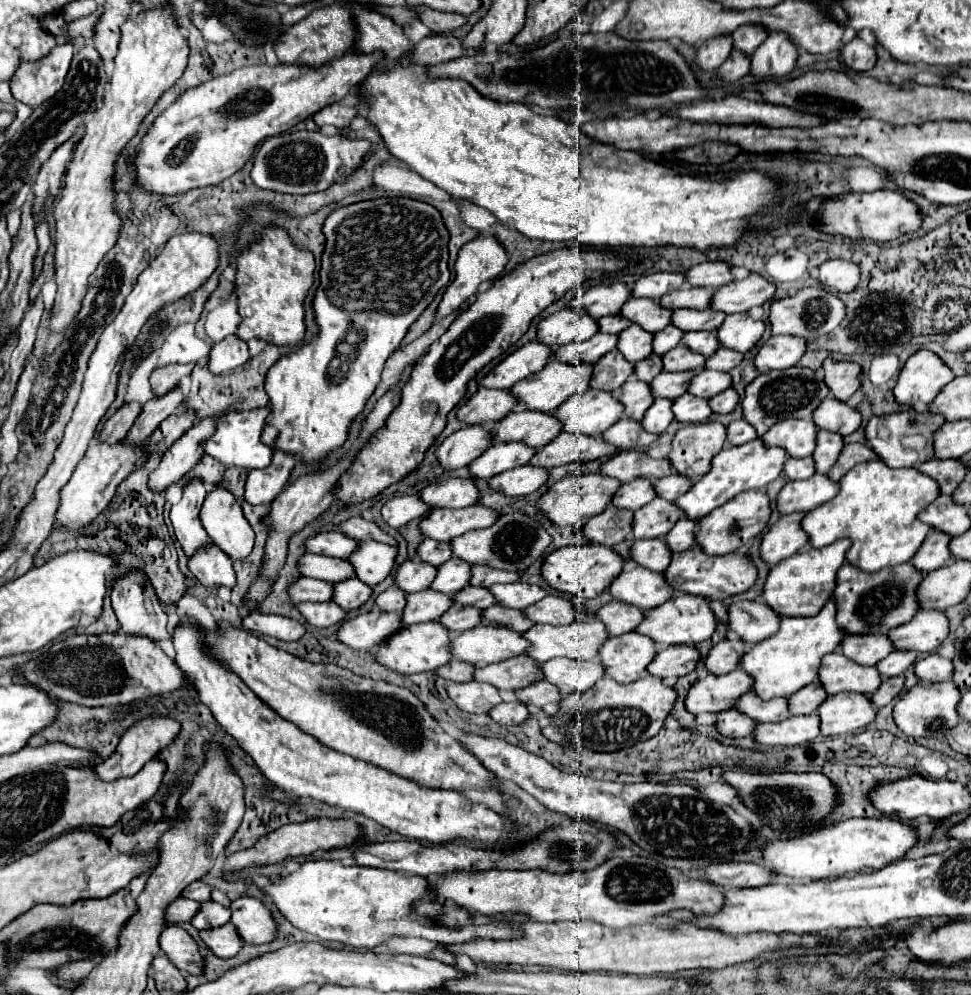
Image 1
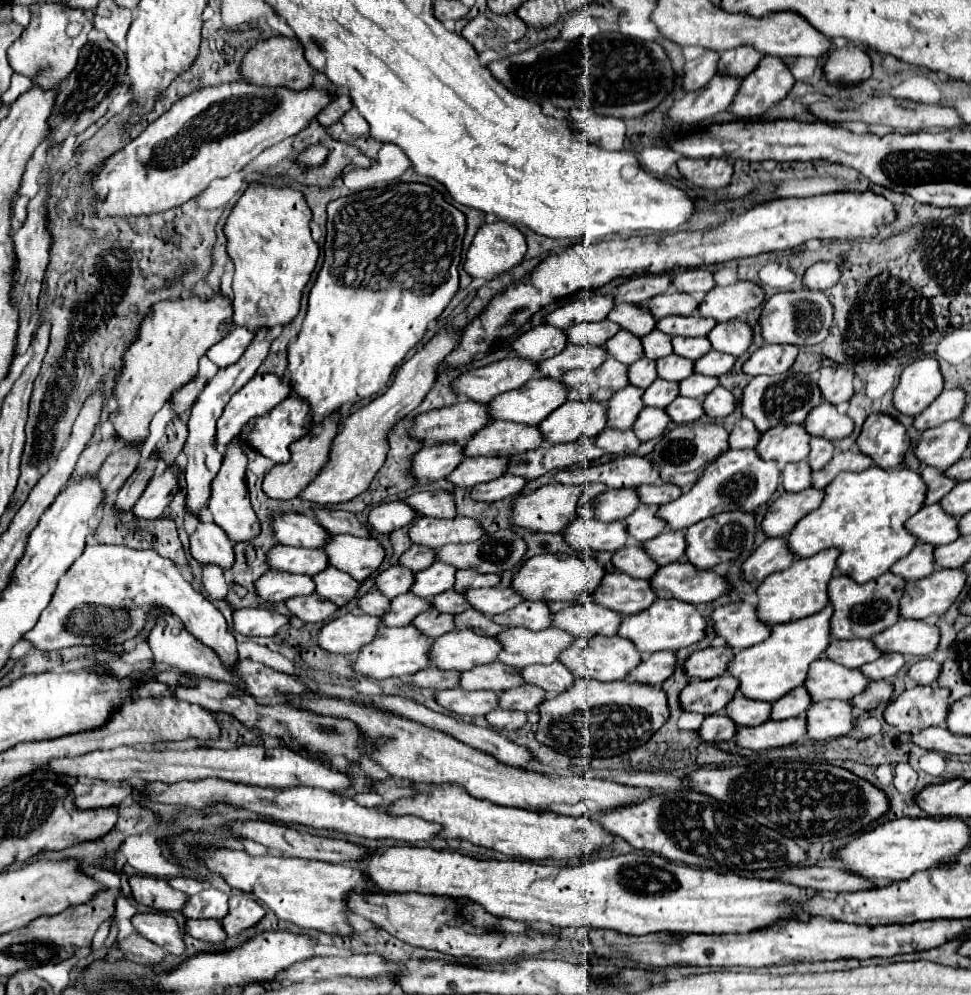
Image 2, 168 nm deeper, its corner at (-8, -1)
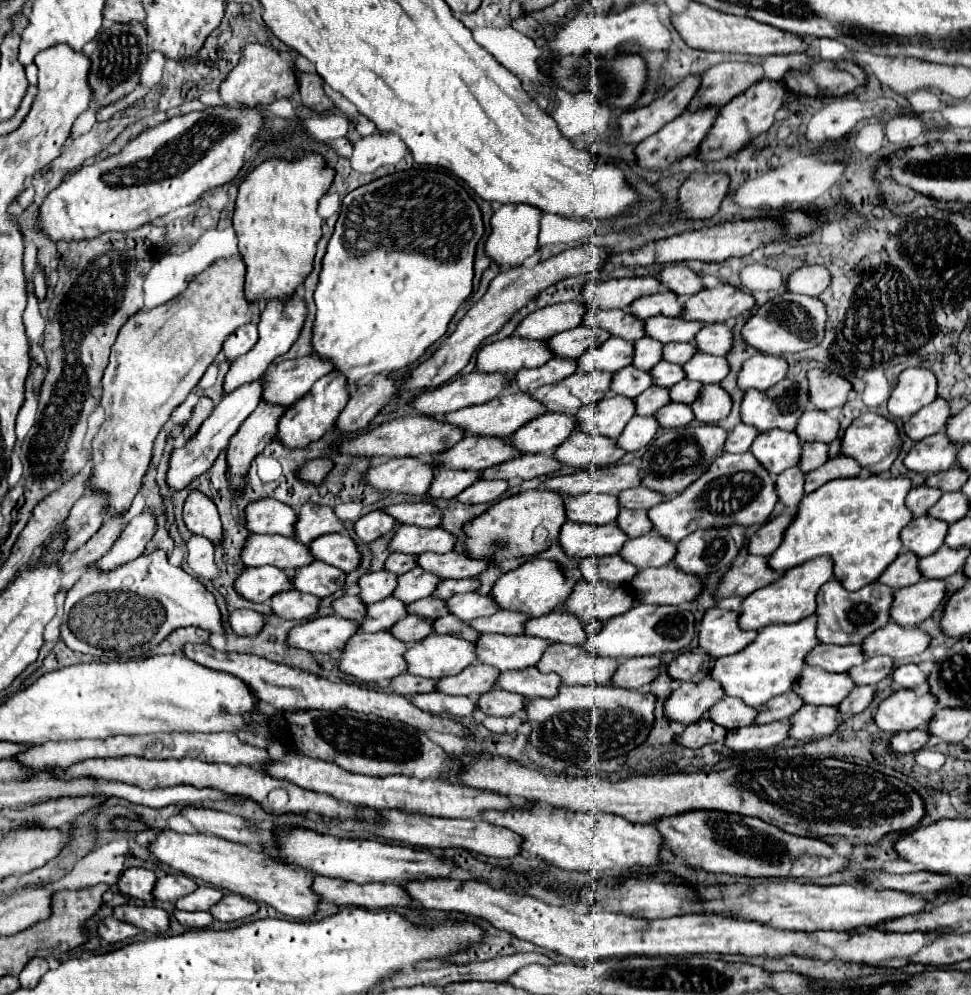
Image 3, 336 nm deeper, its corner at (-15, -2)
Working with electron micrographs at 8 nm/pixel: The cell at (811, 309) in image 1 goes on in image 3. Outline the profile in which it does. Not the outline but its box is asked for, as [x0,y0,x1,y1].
[742,292,826,354]

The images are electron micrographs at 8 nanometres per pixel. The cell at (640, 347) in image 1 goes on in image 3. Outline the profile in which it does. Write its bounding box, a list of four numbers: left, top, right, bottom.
[578,338,634,372]

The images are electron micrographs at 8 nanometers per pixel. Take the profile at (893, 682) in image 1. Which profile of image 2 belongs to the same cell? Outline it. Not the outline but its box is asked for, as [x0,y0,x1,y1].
[851,681,893,711]

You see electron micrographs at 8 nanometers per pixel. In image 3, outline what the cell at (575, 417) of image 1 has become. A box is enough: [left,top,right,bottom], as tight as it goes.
[508,414,578,454]

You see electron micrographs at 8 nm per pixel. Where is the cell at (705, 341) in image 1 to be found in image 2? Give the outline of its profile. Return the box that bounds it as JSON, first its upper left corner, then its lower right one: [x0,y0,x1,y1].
[671,337,711,361]

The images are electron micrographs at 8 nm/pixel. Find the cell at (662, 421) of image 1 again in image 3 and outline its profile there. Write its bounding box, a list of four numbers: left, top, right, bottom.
[618,416,658,452]

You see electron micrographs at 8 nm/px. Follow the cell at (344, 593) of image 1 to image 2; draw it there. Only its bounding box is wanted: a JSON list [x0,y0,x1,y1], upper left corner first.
[311,567,359,607]

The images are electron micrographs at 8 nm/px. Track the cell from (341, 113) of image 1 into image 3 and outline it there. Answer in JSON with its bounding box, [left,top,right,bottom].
[298,72,334,114]

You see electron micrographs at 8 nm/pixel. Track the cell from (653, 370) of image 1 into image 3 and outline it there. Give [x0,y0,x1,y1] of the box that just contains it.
[612,366,652,398]

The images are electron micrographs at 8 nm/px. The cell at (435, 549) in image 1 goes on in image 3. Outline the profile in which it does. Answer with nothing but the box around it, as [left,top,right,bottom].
[386,552,416,574]

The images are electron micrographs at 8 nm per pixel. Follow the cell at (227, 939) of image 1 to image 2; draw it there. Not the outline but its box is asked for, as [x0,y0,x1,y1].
[185,919,227,943]

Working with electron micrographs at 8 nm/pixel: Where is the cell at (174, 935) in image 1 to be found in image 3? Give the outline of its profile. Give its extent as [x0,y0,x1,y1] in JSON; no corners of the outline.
[114,906,170,936]

